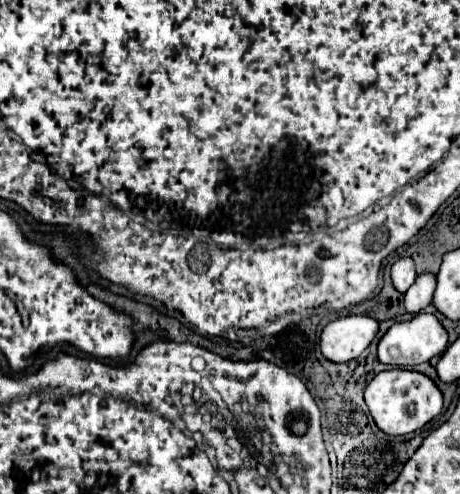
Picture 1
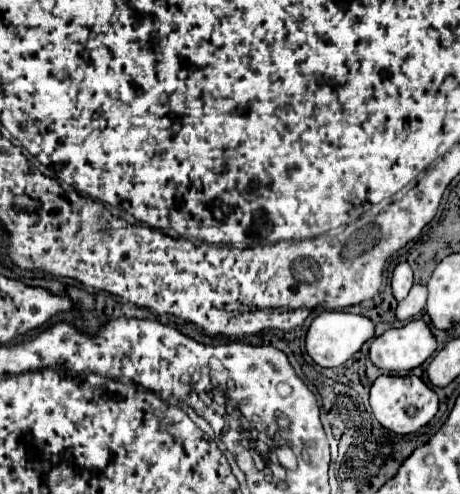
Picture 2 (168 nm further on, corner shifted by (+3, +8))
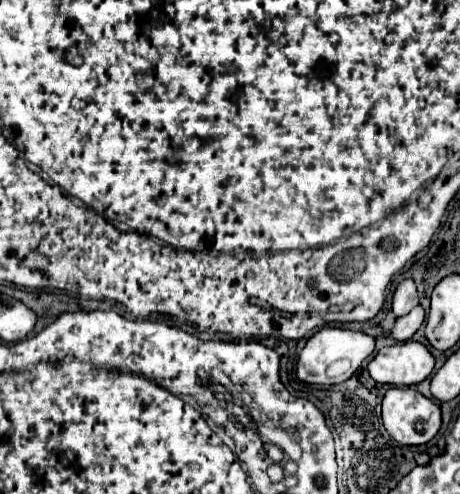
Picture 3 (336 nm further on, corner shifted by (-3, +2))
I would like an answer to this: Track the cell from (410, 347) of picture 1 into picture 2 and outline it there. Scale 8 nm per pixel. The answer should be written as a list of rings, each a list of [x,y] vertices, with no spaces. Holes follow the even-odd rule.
[[[412,320],[402,328],[386,330],[370,344],[370,360],[376,368],[392,374],[410,372],[424,364],[436,350],[436,340],[422,320]]]

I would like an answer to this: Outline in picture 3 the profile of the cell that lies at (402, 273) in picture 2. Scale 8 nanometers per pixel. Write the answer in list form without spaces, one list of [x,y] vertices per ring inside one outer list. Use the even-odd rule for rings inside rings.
[[[406,278],[398,284],[396,292],[394,292],[394,300],[392,300],[392,310],[396,316],[404,316],[408,314],[414,306],[418,306],[418,292],[416,292],[416,284],[412,278]]]

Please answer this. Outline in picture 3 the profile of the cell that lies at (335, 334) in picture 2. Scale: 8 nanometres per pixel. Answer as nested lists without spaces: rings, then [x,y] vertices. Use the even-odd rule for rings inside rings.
[[[324,326],[314,336],[308,338],[304,350],[298,356],[296,374],[302,382],[308,382],[308,384],[324,384],[324,386],[340,384],[340,382],[346,382],[372,352],[374,352],[372,336],[360,330]]]

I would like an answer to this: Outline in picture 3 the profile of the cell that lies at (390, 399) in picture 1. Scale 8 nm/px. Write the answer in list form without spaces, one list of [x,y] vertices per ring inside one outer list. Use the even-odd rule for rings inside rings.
[[[392,386],[386,390],[384,400],[382,400],[382,420],[384,420],[384,428],[388,430],[388,434],[396,442],[408,444],[408,446],[418,446],[418,444],[430,442],[442,424],[440,406],[410,386],[406,386],[406,388]]]

